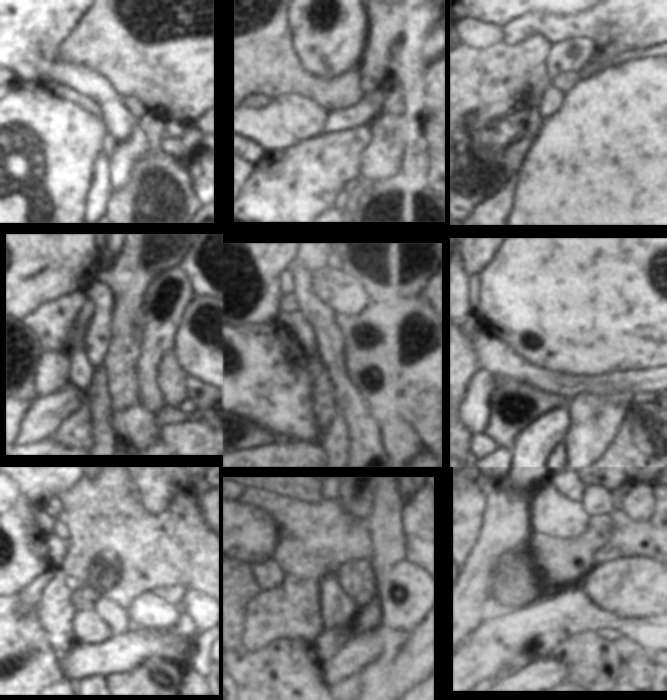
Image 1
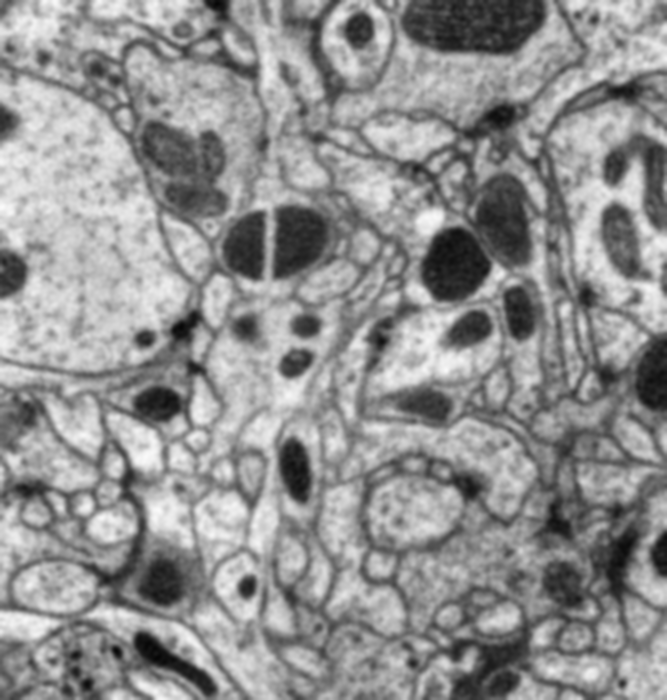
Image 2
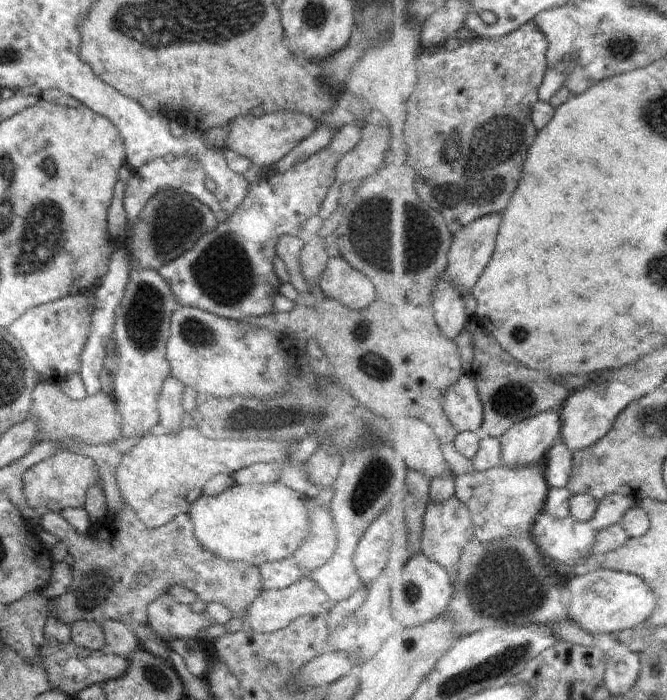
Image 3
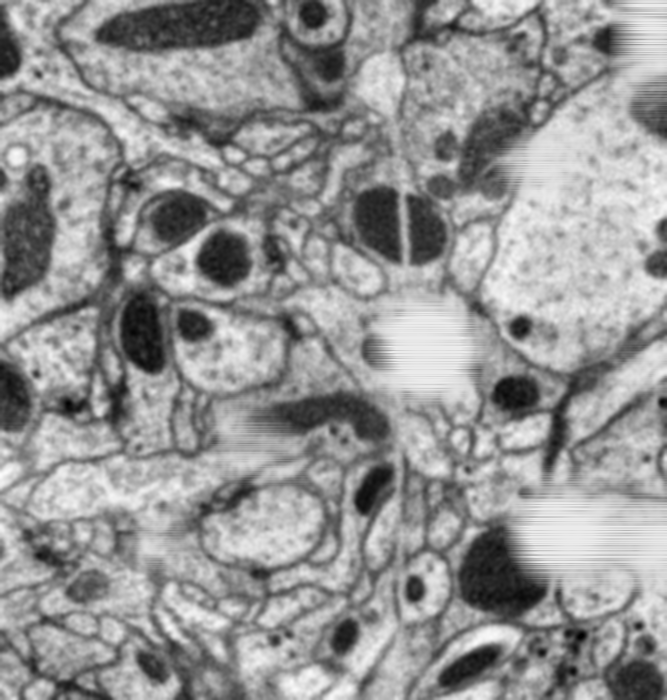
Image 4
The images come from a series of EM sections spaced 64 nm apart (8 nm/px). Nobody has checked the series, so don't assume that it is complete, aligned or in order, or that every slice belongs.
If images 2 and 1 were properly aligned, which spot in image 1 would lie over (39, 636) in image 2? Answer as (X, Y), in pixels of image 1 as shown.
(644, 641)

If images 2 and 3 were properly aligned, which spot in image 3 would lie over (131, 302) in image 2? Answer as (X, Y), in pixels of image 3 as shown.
(536, 298)

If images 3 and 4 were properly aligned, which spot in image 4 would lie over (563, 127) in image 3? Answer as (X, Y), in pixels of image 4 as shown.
(562, 120)

